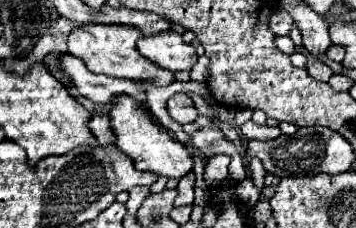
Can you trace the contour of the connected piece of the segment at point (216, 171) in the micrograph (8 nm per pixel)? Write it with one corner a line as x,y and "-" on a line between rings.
213,155
209,159
209,165
205,169
205,181
209,187
227,179
229,163
231,163
231,157
227,157
227,155

